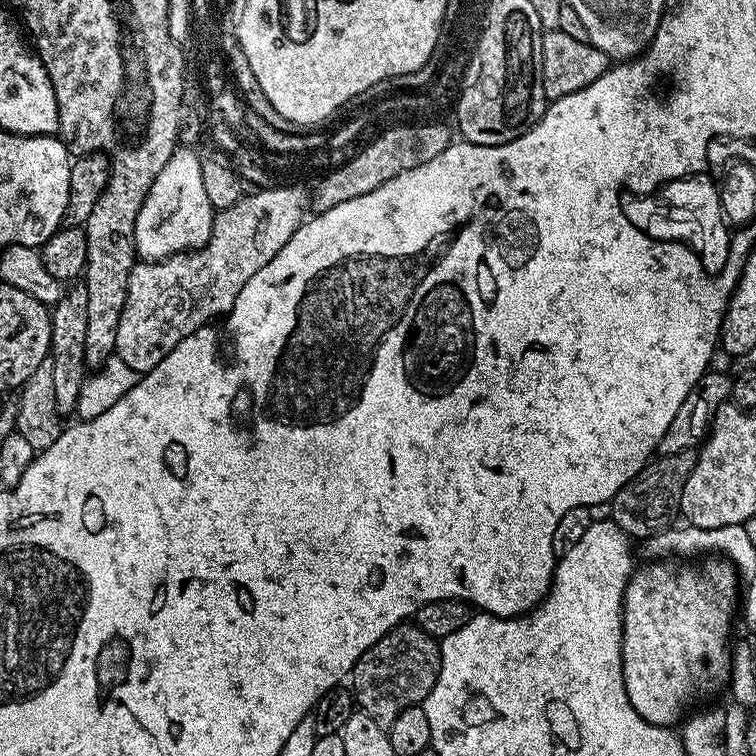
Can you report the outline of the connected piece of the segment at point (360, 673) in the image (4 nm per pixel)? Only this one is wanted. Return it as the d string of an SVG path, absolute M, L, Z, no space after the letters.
M405 622L396 625L352 668L350 691L359 711L370 714L378 726L388 729L402 714L402 710L423 705L440 673L440 646L438 640L417 627L415 623Z

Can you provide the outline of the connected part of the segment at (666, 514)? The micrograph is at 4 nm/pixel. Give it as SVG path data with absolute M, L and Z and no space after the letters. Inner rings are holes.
M685 450L669 456L657 455L655 459L644 465L644 469L632 480L618 490L618 494L610 501L610 518L630 538L641 538L654 535L668 528L677 519L682 498L682 486L686 486L686 478L690 470L694 470L697 453Z

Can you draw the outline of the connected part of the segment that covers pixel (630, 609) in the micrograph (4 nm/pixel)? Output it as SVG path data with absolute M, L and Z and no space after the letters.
M724 558L705 560L697 572L680 572L676 562L637 567L624 591L622 674L626 698L651 724L679 725L691 700L712 696L729 683L734 652L728 649L728 639L732 636L732 611L738 608L738 575Z

